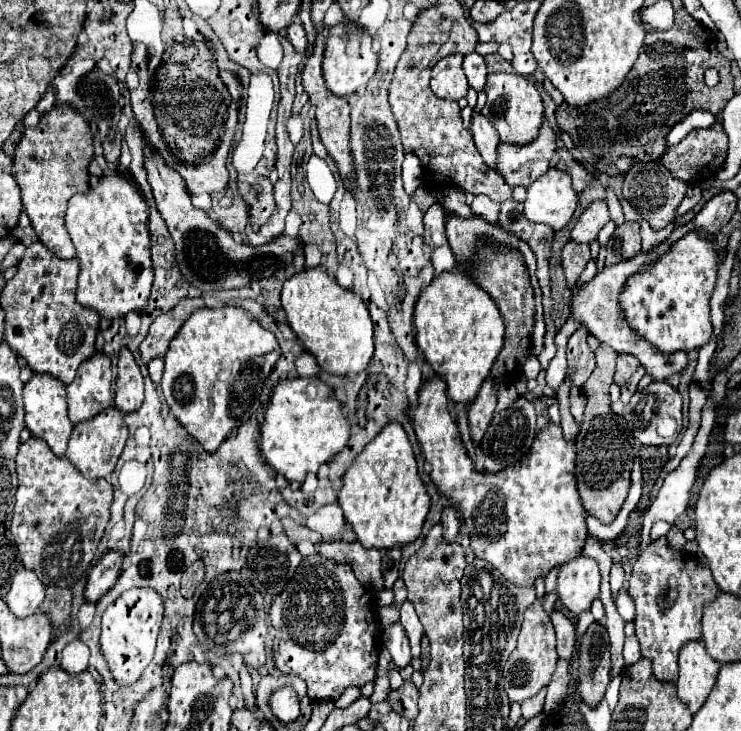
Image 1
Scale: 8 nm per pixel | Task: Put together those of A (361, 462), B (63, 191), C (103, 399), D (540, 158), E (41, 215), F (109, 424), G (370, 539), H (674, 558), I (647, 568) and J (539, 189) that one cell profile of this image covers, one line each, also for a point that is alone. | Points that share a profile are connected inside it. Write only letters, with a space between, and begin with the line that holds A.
A G
B E
C
D
F
H I
J

